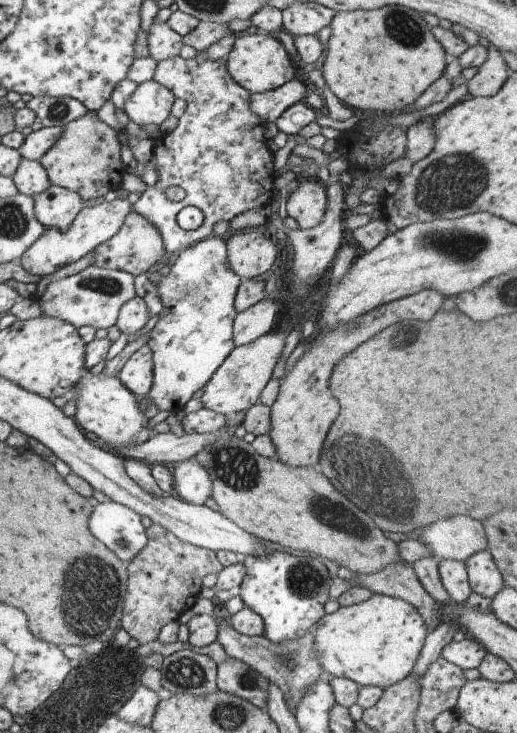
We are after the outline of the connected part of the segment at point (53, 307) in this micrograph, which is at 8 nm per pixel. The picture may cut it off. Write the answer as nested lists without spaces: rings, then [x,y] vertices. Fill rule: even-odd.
[[[92,265],[74,276],[50,282],[43,295],[36,299],[44,316],[64,320],[78,330],[86,327],[110,329],[116,325],[120,308],[137,296],[134,279],[128,272]]]

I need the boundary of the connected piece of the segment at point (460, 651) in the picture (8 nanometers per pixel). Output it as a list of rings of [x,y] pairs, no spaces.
[[[467,636],[462,642],[450,642],[444,646],[441,657],[456,664],[463,671],[479,669],[487,651],[473,638]]]

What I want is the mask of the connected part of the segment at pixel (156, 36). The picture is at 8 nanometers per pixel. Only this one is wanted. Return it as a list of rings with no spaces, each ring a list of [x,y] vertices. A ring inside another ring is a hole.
[[[166,22],[152,24],[148,34],[148,50],[150,58],[164,61],[179,56],[183,46],[183,37],[172,31]]]

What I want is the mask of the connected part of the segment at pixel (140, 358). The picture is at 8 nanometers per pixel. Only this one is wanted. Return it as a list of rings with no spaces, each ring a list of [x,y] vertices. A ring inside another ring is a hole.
[[[147,345],[128,358],[124,368],[120,370],[119,380],[136,397],[149,395],[153,382],[153,360]]]

